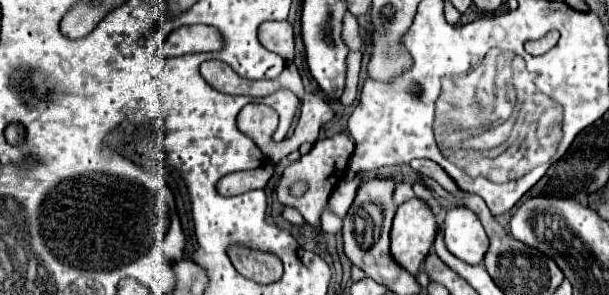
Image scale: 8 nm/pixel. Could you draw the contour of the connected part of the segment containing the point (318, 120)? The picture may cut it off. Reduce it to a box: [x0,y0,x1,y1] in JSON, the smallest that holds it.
[289,93,333,153]

